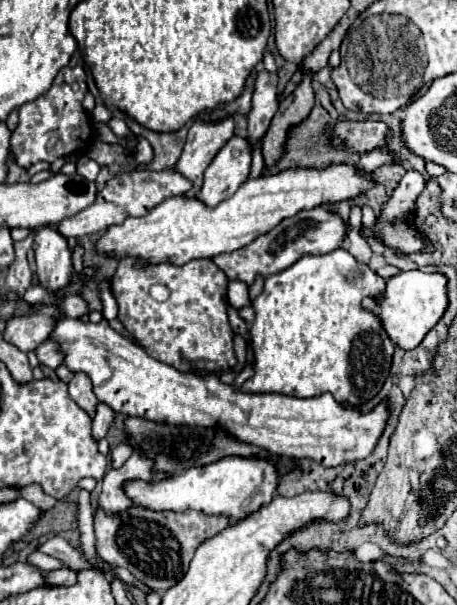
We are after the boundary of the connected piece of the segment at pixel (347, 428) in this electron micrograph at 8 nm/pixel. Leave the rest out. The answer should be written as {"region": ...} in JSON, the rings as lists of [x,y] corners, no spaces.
{"region":[[[59,316],[55,318],[49,340],[59,346],[65,366],[71,372],[87,374],[97,400],[115,412],[203,428],[219,424],[243,442],[289,458],[309,458],[323,466],[341,466],[367,458],[379,442],[389,416],[385,402],[381,402],[369,414],[363,414],[361,410],[343,408],[331,394],[321,394],[315,398],[247,394],[219,382],[215,374],[183,374],[173,366],[151,358],[143,348],[117,334],[105,318],[99,324],[93,324]]]}

